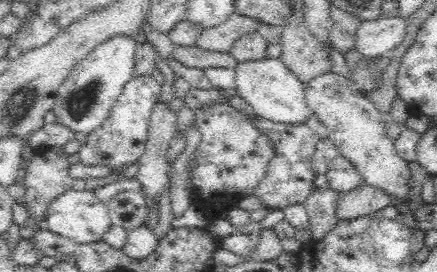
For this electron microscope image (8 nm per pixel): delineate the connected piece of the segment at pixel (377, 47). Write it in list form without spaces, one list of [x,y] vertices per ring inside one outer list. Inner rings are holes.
[[[378,17],[361,21],[355,37],[355,49],[363,57],[378,58],[393,50],[402,41],[408,25],[404,18]]]

